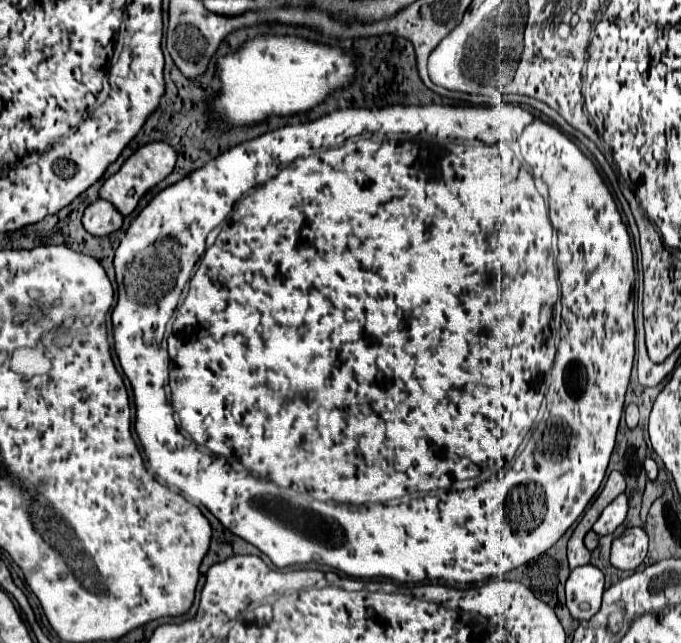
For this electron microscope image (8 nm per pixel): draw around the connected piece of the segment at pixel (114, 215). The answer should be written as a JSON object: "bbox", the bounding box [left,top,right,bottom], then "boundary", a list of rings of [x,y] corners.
{"bbox":[82,198,124,236],"boundary":[[[102,198],[92,202],[82,216],[82,224],[92,236],[108,236],[116,232],[122,226],[122,220],[124,216],[114,208],[114,204]]]}

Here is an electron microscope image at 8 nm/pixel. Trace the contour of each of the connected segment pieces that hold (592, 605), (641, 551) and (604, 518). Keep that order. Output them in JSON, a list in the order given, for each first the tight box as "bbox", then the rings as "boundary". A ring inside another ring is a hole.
[{"bbox":[566,564,604,620],"boundary":[[[588,564],[572,570],[566,582],[566,606],[576,620],[590,620],[600,610],[604,574]]]},{"bbox":[610,528,648,570],"boundary":[[[626,528],[612,544],[610,562],[620,570],[636,570],[648,552],[648,534],[642,528]]]},{"bbox":[592,494,628,536],"boundary":[[[620,494],[614,502],[610,502],[610,504],[604,508],[602,516],[596,520],[596,524],[594,524],[592,530],[594,530],[598,536],[612,534],[612,532],[626,520],[626,514],[628,514],[628,498],[626,498],[626,494]]]}]

